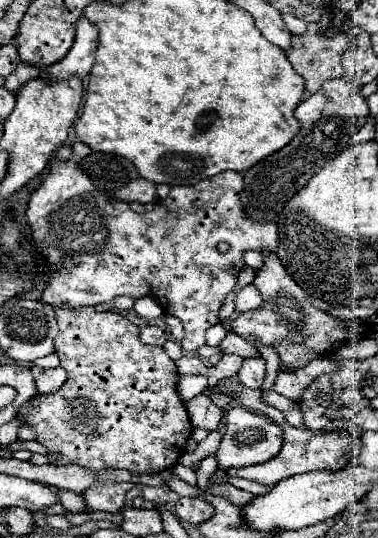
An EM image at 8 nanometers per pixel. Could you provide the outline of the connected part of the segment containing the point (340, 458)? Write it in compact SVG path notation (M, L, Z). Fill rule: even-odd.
M227 382L227 384L219 384L221 390L229 392L237 392L239 396L235 398L241 406L249 408L249 410L261 410L261 414L273 418L283 430L285 430L285 440L283 440L283 448L281 452L263 462L263 464L255 464L255 466L247 466L247 468L231 468L229 474L231 476L241 476L241 478L247 478L247 480L255 480L259 484L269 484L269 486L275 486L277 482L281 482L283 478L289 478L289 476L297 476L297 474L305 474L305 472L313 472L313 470L341 470L349 464L355 464L357 462L357 452L361 448L361 432L349 432L349 430L331 430L331 432L325 432L321 434L319 430L313 432L313 430L301 430L301 428L295 428L291 424L285 422L283 414L277 410L277 408L271 408L267 404L263 404L261 400L261 390L251 390L251 388L241 388L239 382Z

